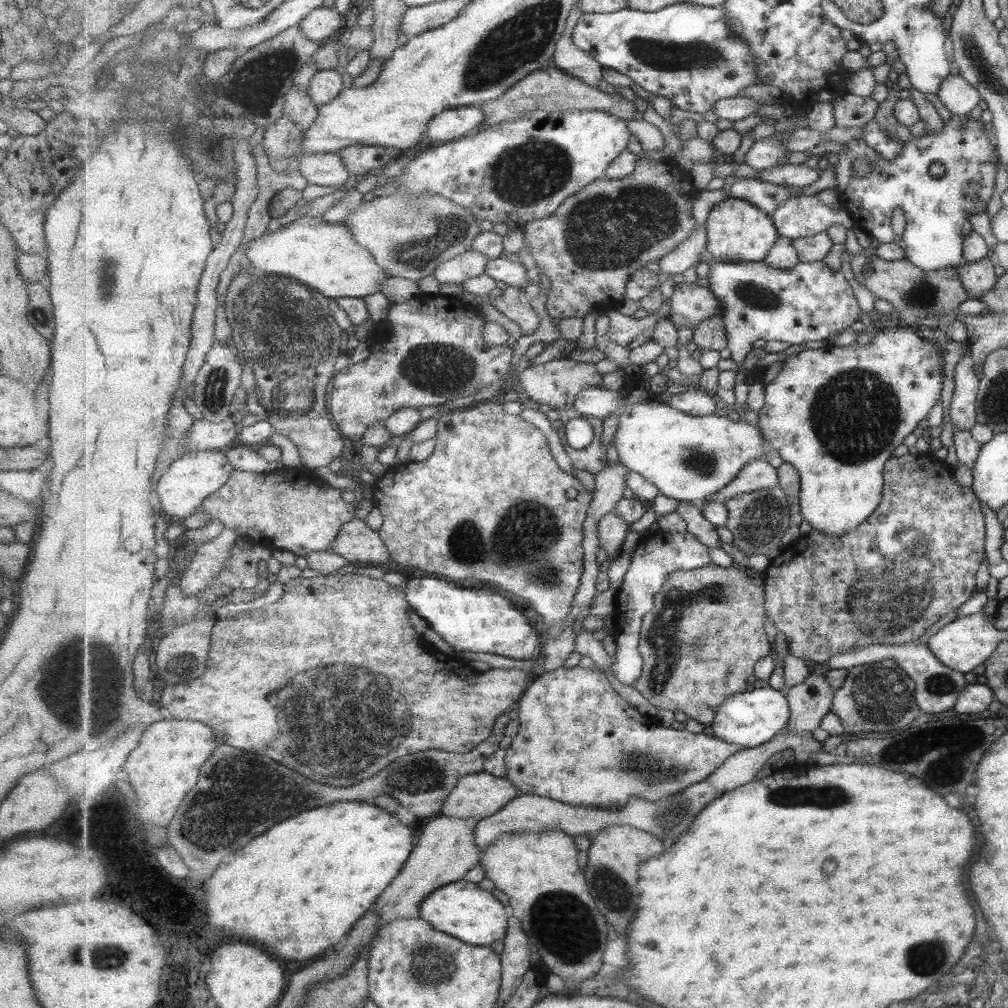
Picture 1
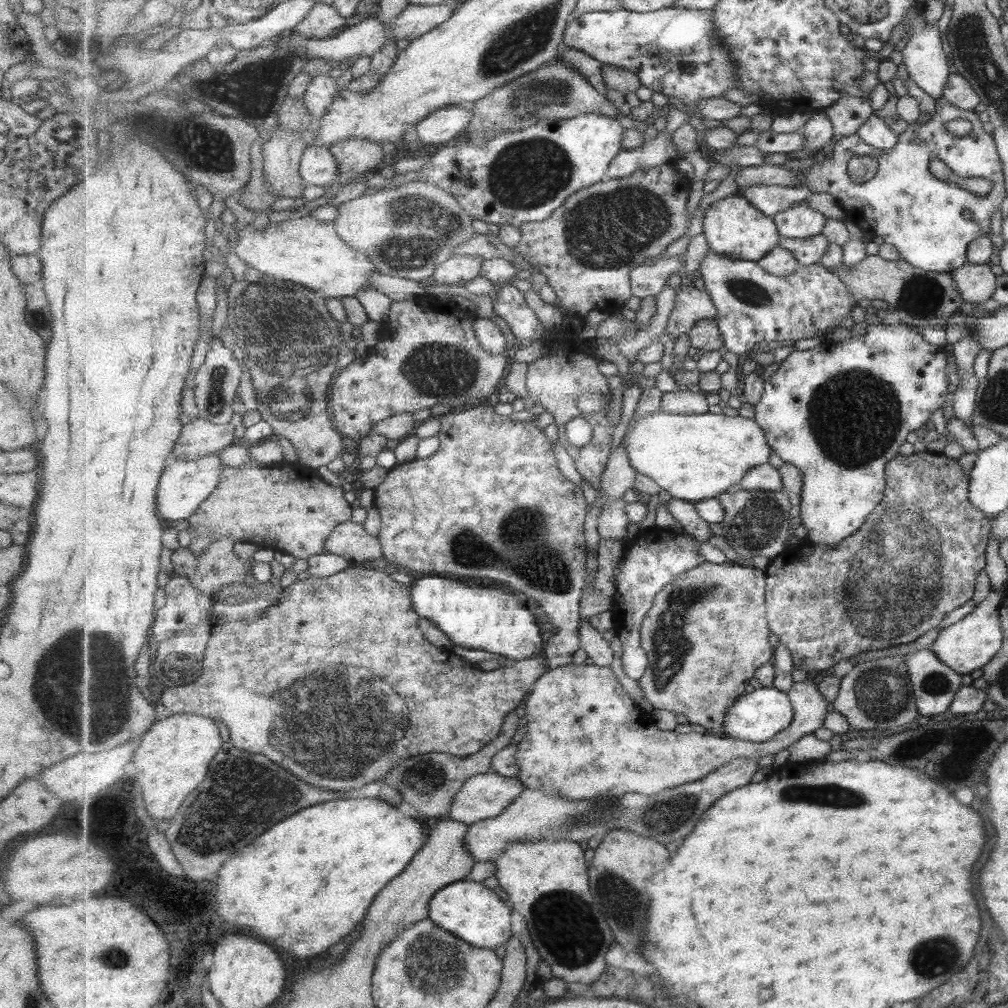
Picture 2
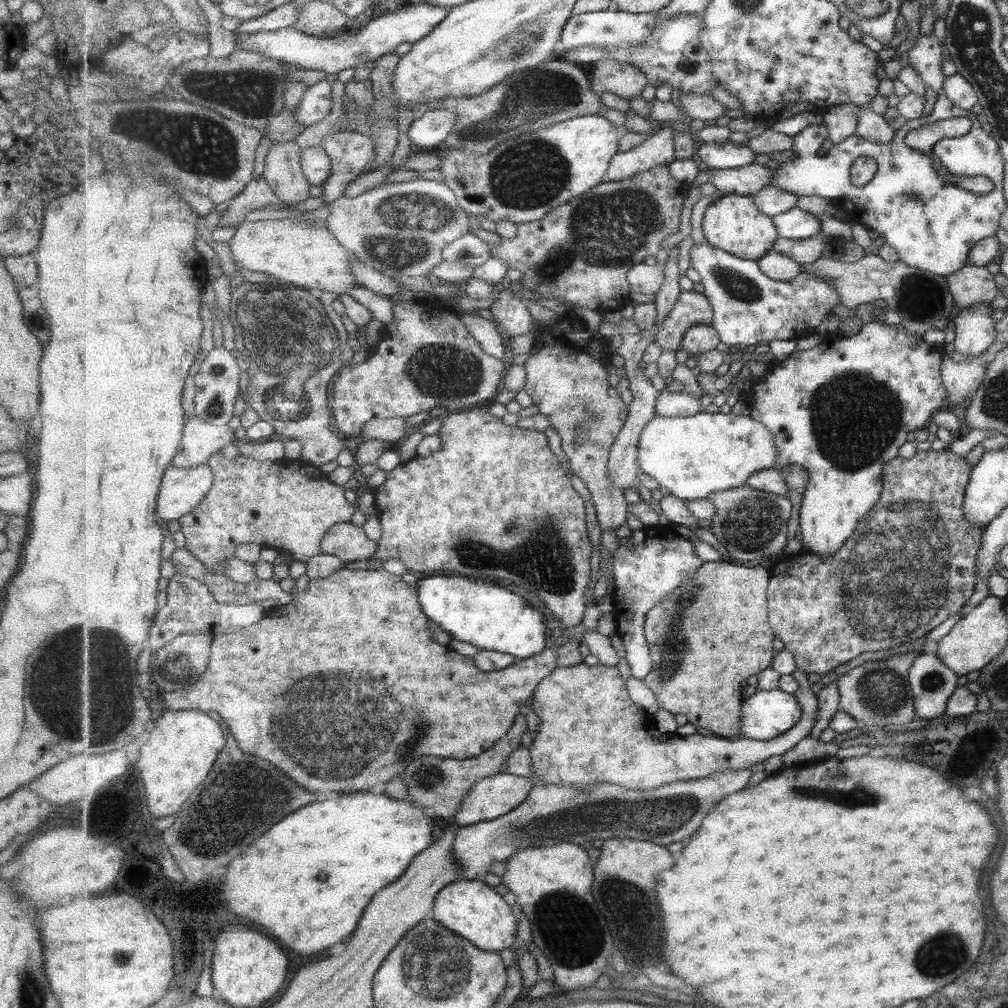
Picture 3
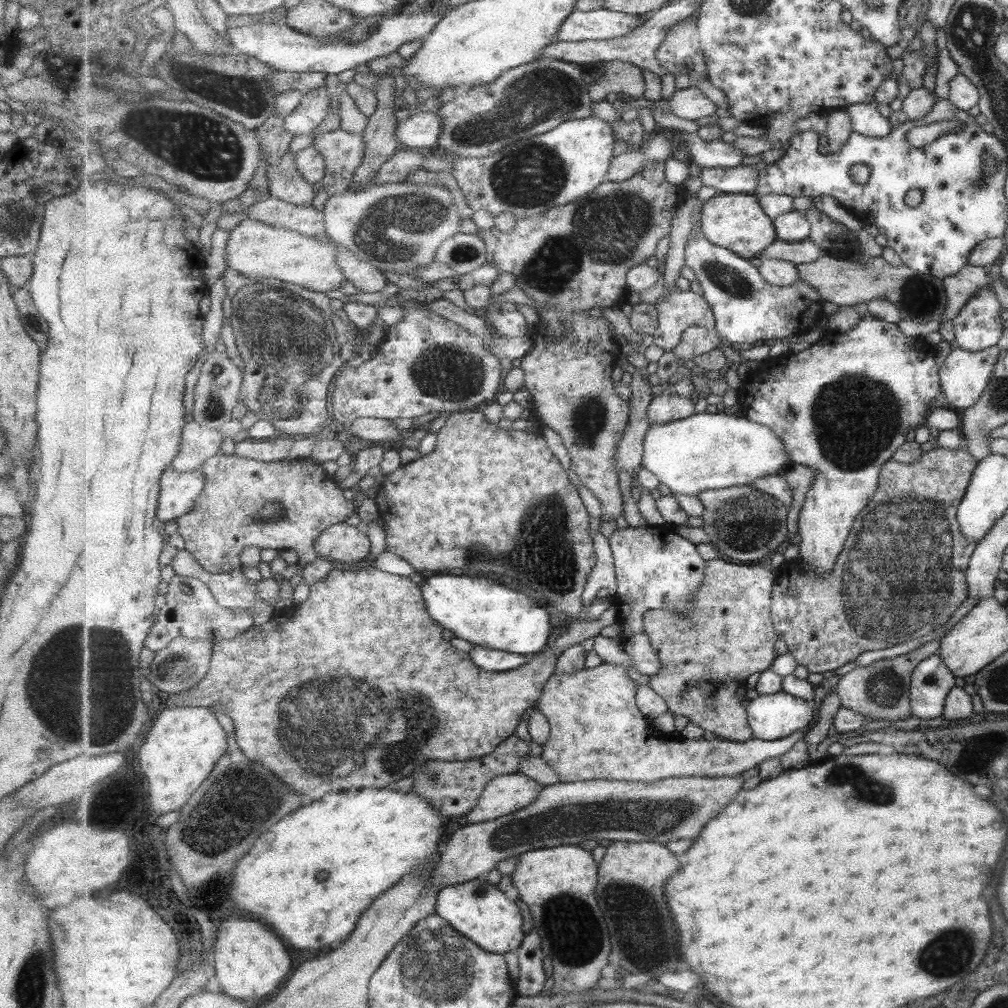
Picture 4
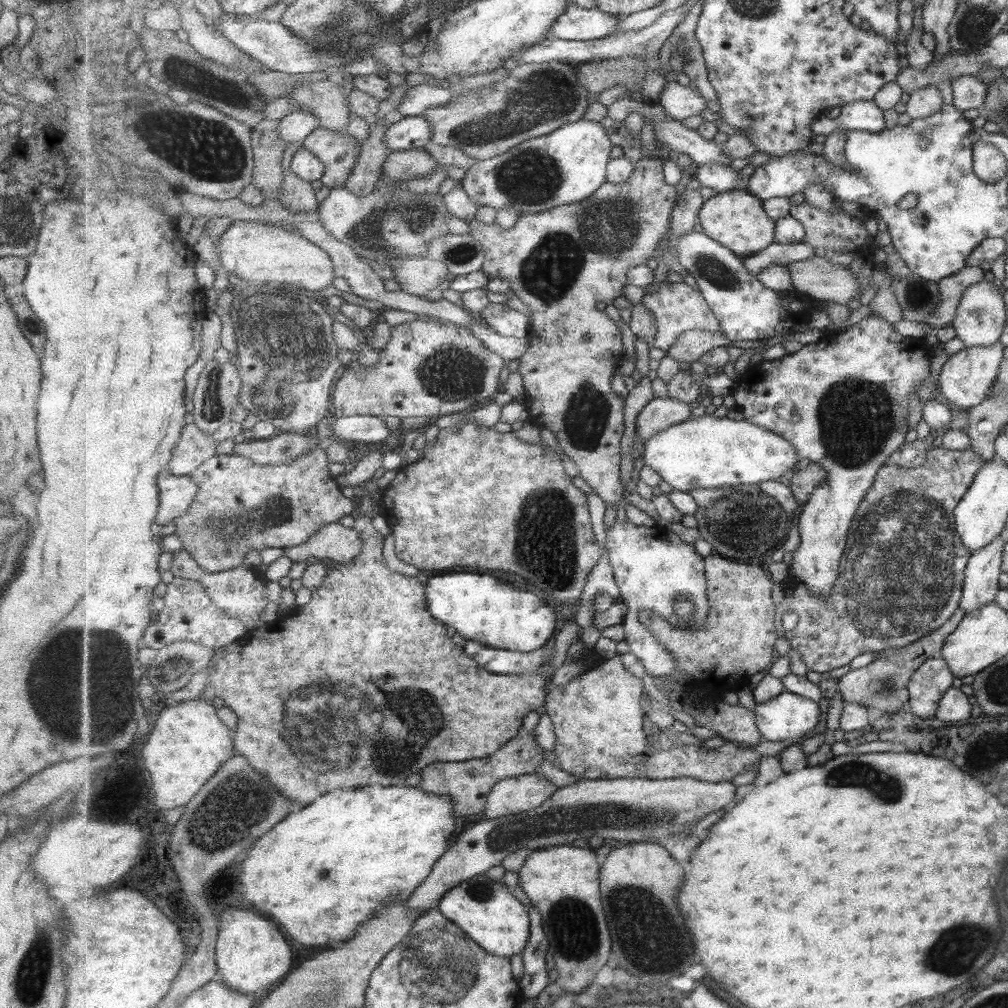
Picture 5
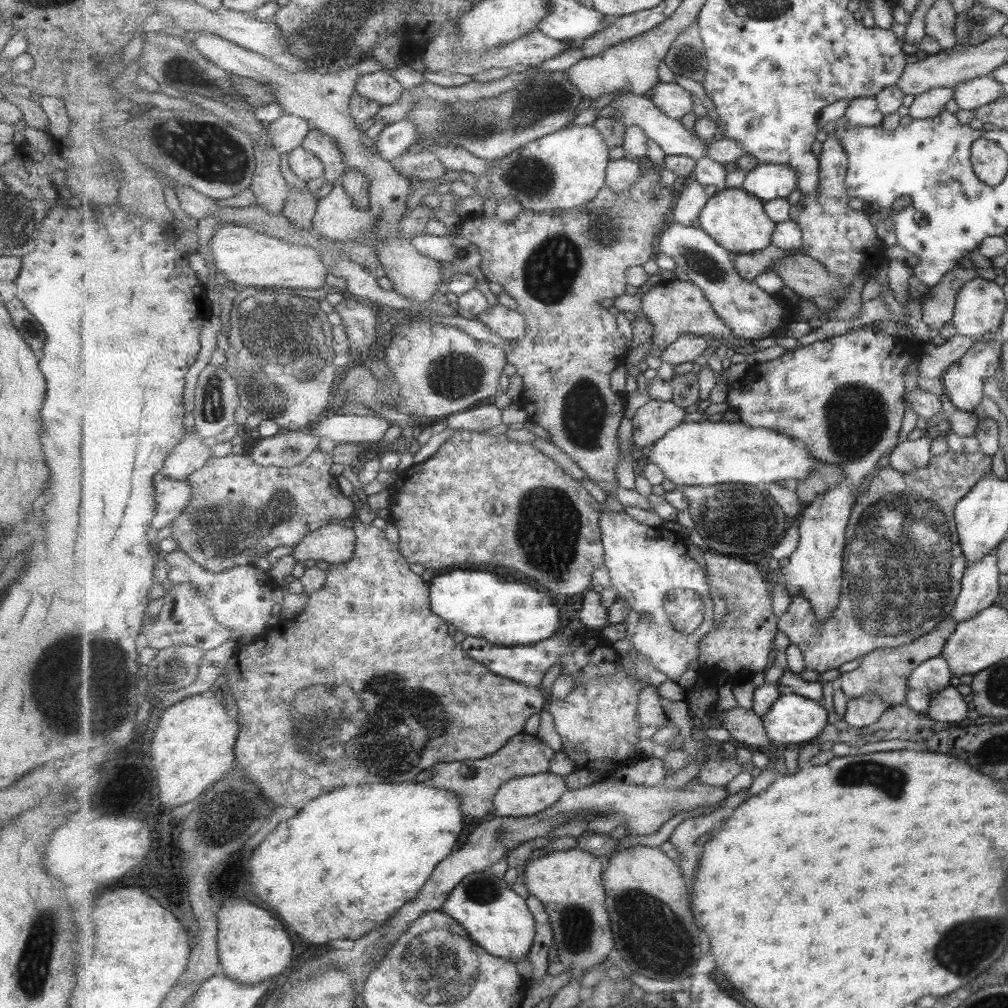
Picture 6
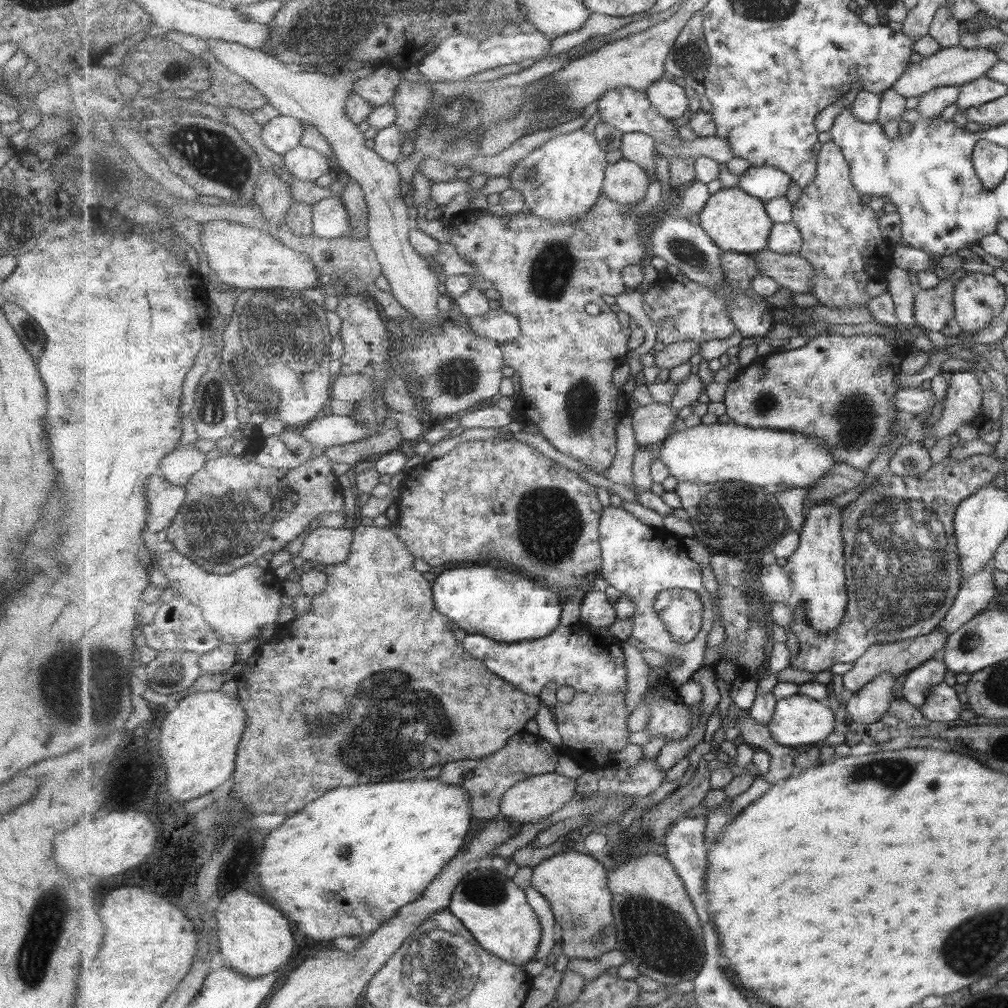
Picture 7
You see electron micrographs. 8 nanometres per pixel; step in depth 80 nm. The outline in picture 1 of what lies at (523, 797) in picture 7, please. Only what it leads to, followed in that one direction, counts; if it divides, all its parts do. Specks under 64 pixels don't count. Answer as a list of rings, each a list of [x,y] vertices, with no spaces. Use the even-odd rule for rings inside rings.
[[[487,771],[464,776],[448,796],[442,815],[455,818],[489,818],[521,792],[506,777]]]

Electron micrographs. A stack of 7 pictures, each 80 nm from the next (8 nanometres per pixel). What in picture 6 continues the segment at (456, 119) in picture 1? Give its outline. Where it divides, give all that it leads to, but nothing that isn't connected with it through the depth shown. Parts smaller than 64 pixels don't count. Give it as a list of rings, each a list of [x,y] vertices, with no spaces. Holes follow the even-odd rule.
[[[405,118],[400,122],[387,125],[377,136],[375,144],[380,155],[385,160],[392,161],[399,158],[407,148],[419,142],[418,134],[413,122]]]

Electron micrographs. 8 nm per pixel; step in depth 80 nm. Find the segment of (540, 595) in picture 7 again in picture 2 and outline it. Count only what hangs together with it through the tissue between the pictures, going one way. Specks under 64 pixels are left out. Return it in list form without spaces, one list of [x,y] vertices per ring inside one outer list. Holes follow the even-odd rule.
[[[435,575],[413,580],[410,585],[416,611],[421,612],[423,618],[435,622],[455,644],[471,650],[492,652],[506,657],[512,663],[543,654],[546,646],[541,628],[533,612],[514,595]]]

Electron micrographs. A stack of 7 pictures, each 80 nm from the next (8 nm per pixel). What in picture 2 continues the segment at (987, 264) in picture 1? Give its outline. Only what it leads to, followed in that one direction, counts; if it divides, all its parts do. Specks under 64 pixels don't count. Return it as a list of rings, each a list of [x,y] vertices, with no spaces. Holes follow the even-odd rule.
[[[965,262],[963,267],[953,269],[950,272],[950,277],[954,289],[957,291],[962,302],[967,302],[970,305],[989,300],[989,298],[992,298],[992,294],[996,290],[996,275],[991,271],[989,263],[971,264]]]

